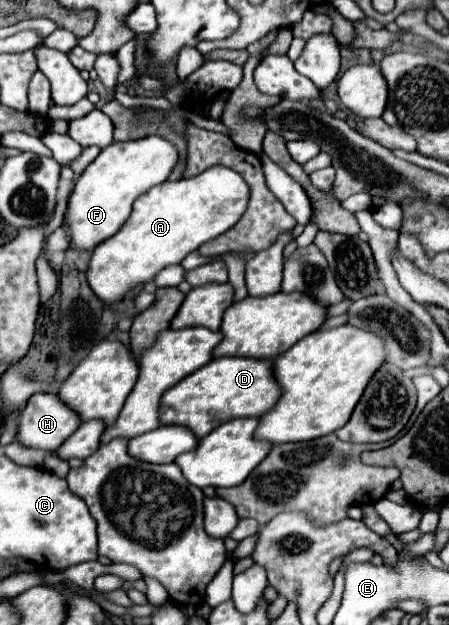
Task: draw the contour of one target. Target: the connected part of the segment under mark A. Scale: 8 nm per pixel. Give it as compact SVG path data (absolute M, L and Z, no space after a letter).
M212 166L198 176L152 186L134 202L132 216L118 234L96 246L88 268L88 284L100 300L120 300L134 286L150 282L162 268L180 264L204 242L230 230L246 212L248 198L250 186L242 174L228 166Z

